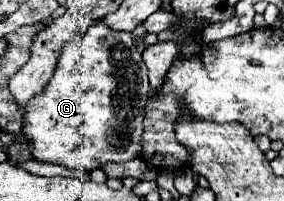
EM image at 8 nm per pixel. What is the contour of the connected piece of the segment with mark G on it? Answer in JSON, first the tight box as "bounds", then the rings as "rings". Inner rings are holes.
{"bounds":[22,19,148,173],"rings":[[[100,19],[100,23],[94,23],[84,35],[80,35],[80,39],[64,45],[58,67],[52,79],[46,83],[44,93],[36,99],[30,99],[24,109],[22,131],[32,141],[32,157],[42,163],[58,163],[86,173],[98,169],[108,161],[124,163],[128,159],[134,159],[140,151],[140,137],[144,131],[142,111],[148,95],[148,69],[136,49],[132,33],[112,31],[104,23],[104,19]]]}

